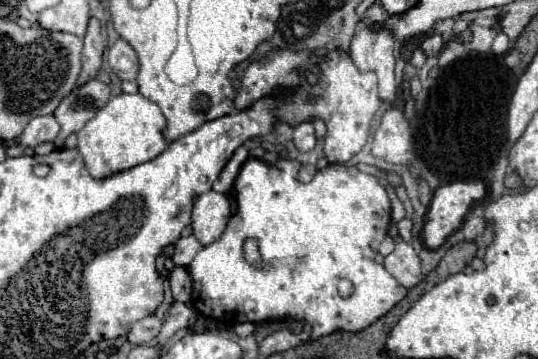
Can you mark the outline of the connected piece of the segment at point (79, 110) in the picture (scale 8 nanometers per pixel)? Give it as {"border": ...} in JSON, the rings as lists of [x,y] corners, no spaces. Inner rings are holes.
{"border":[[[89,80],[87,84],[75,88],[69,96],[65,96],[59,108],[53,112],[55,120],[61,126],[59,136],[55,138],[55,146],[63,148],[65,138],[73,132],[79,132],[83,124],[91,120],[91,116],[95,116],[95,112],[103,108],[103,104],[107,104],[109,98],[111,98],[109,86],[99,80]]]}

